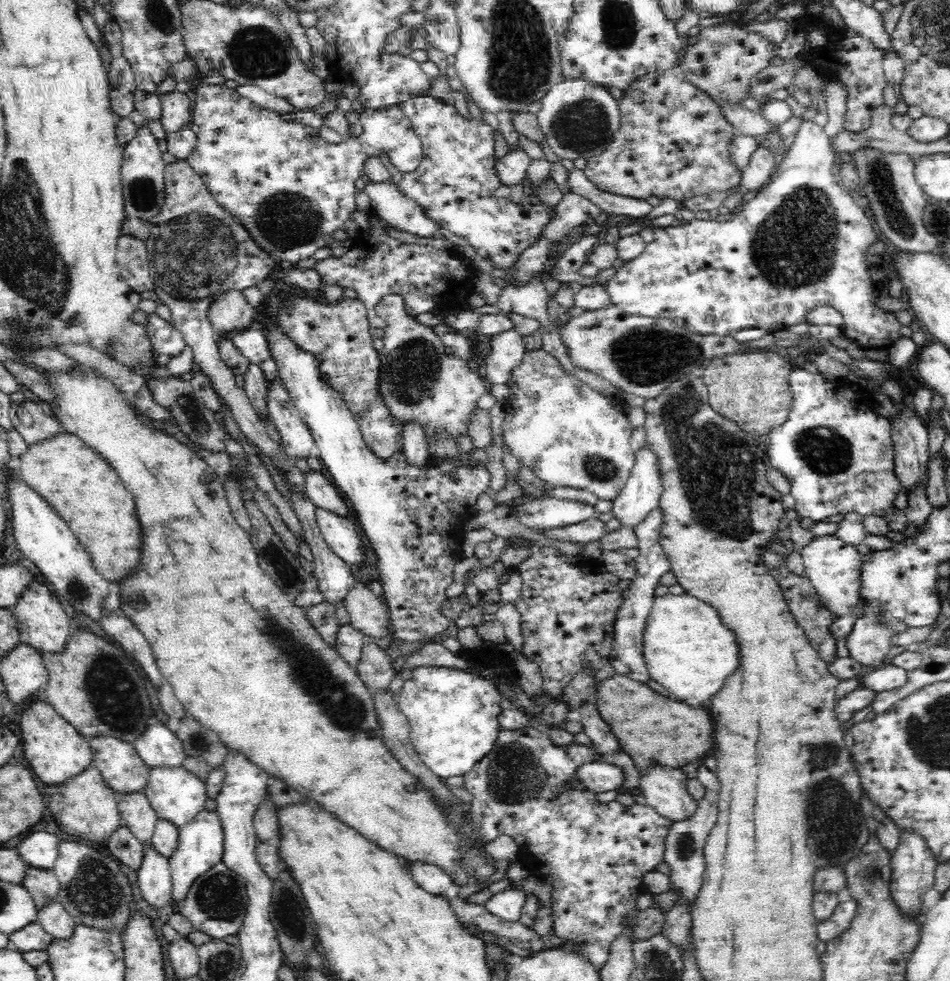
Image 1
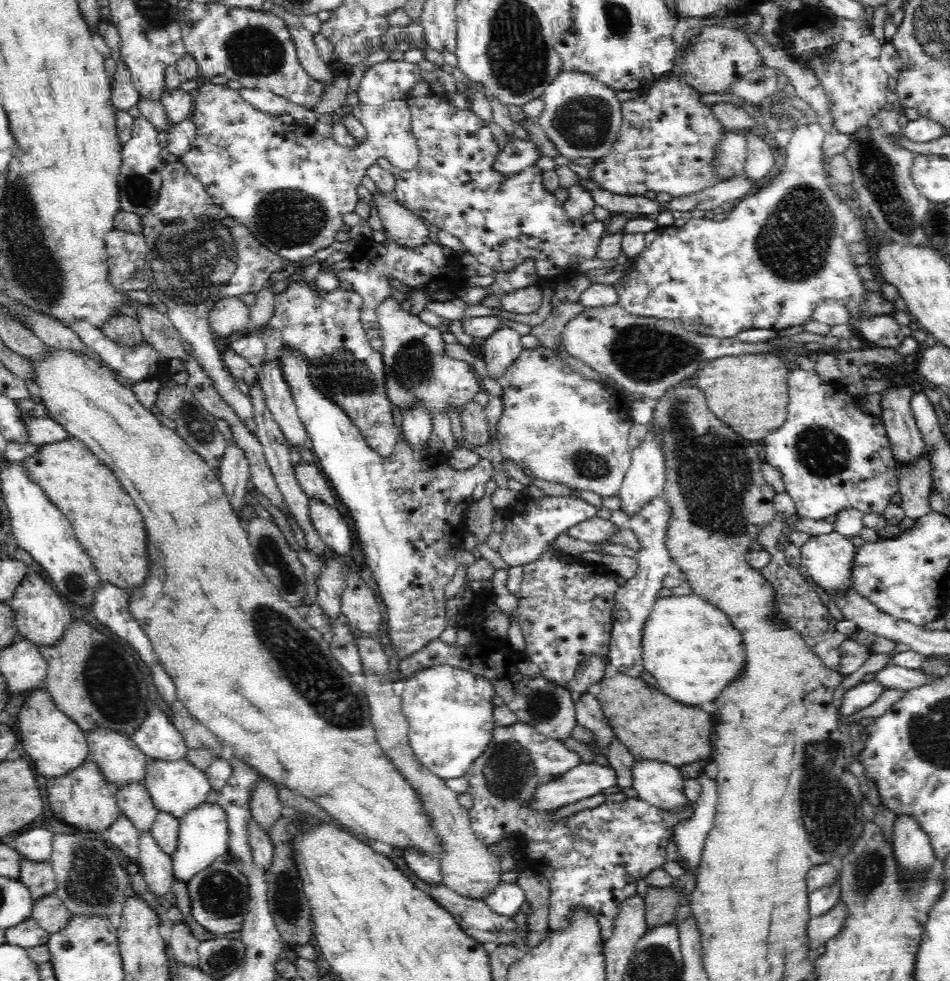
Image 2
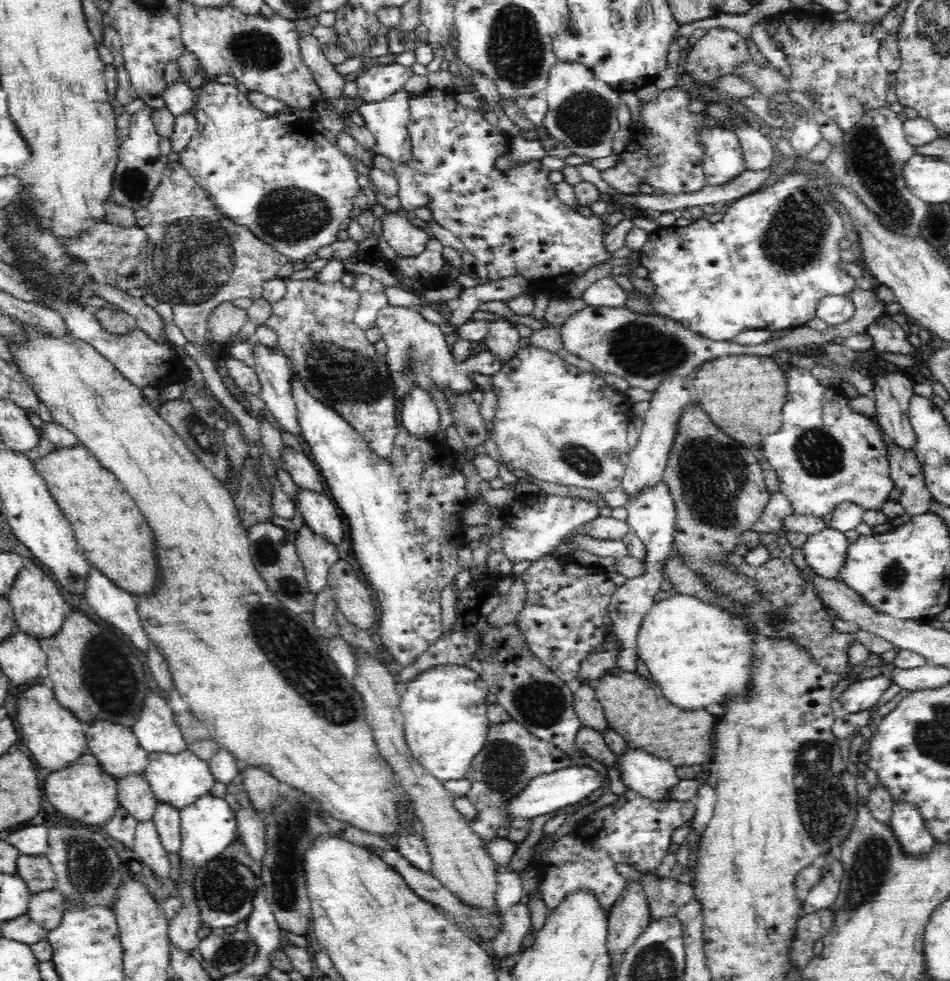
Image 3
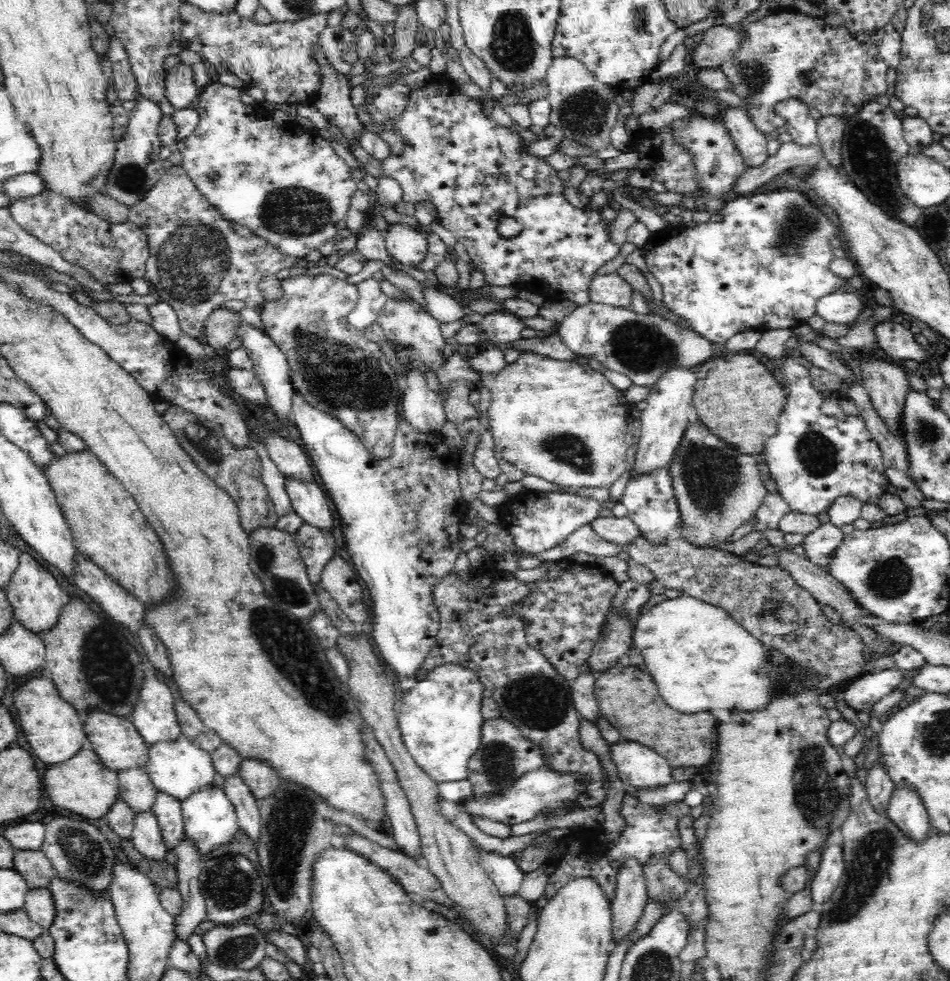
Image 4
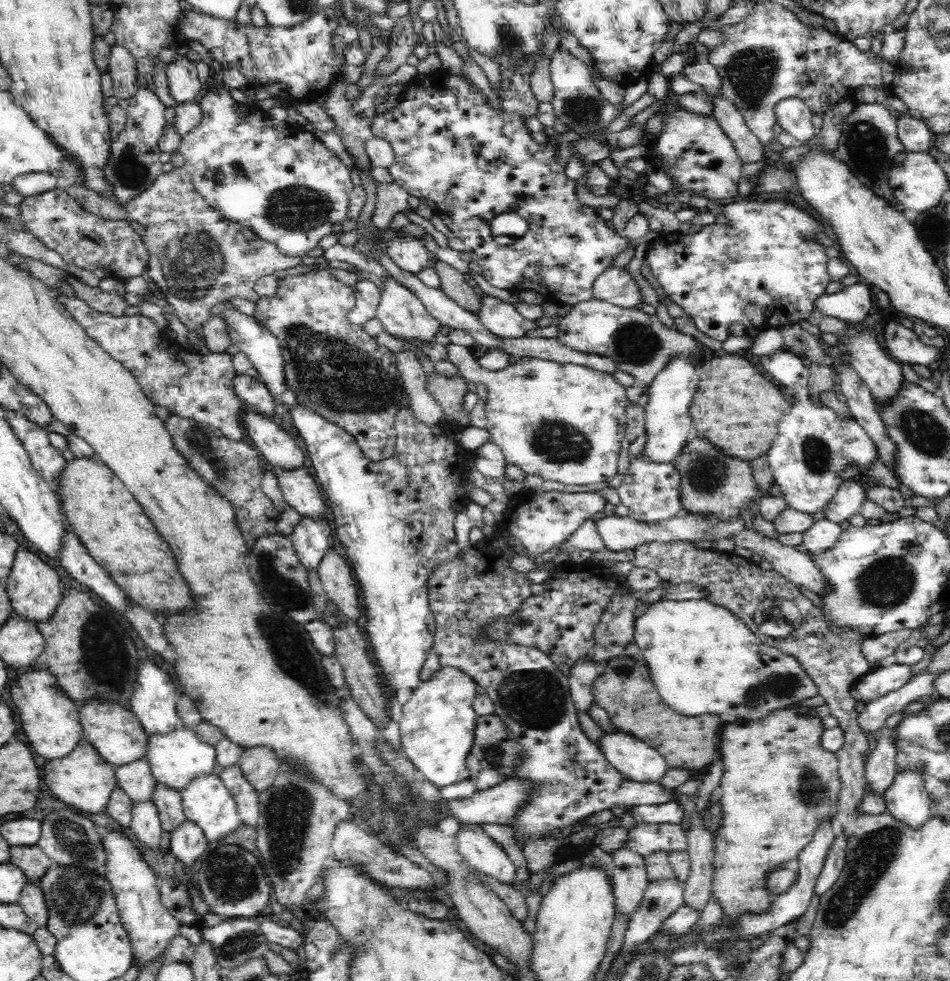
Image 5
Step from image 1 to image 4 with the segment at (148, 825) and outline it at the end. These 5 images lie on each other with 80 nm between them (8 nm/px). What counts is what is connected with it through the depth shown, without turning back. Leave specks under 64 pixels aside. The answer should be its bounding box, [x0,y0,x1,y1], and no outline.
[118,766,157,813]

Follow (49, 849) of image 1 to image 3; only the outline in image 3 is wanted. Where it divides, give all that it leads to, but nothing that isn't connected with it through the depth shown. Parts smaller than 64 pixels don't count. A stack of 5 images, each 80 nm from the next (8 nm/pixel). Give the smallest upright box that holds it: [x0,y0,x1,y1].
[6,824,48,855]

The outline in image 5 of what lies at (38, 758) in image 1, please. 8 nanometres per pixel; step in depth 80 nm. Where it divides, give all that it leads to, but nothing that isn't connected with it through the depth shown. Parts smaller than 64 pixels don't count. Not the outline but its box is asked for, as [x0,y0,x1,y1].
[10,670,83,761]

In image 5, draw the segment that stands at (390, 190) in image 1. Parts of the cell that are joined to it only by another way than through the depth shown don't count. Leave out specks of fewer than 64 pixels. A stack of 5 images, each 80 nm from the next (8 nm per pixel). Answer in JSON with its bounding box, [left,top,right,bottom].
[386,236,430,274]

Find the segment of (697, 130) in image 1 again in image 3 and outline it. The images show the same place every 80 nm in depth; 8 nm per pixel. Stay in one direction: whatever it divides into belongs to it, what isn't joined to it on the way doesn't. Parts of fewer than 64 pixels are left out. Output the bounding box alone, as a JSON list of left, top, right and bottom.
[601,84,714,194]

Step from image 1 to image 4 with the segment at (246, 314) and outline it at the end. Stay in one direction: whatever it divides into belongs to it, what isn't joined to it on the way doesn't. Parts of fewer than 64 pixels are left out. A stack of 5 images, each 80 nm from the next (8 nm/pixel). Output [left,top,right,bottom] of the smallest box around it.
[204,308,242,348]

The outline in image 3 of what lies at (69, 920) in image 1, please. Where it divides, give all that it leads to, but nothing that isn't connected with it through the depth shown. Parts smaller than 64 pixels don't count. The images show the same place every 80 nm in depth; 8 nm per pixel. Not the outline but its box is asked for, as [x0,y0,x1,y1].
[28,890,65,930]

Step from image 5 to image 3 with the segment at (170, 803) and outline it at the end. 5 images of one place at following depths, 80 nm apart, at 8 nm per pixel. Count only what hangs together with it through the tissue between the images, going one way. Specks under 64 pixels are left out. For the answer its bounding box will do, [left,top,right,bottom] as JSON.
[153,803,181,852]

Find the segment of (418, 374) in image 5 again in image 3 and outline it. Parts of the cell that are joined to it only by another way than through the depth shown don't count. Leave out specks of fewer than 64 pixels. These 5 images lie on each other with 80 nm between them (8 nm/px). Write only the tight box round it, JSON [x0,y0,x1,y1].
[402,386,439,438]

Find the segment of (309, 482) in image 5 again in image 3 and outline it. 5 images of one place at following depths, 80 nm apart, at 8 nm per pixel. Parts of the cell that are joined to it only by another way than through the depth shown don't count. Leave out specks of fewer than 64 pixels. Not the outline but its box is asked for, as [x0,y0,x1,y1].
[295,486,346,546]

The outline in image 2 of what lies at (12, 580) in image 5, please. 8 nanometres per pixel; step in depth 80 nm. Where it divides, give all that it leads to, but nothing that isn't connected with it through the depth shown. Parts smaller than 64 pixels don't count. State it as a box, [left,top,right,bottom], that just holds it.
[9,572,72,646]

